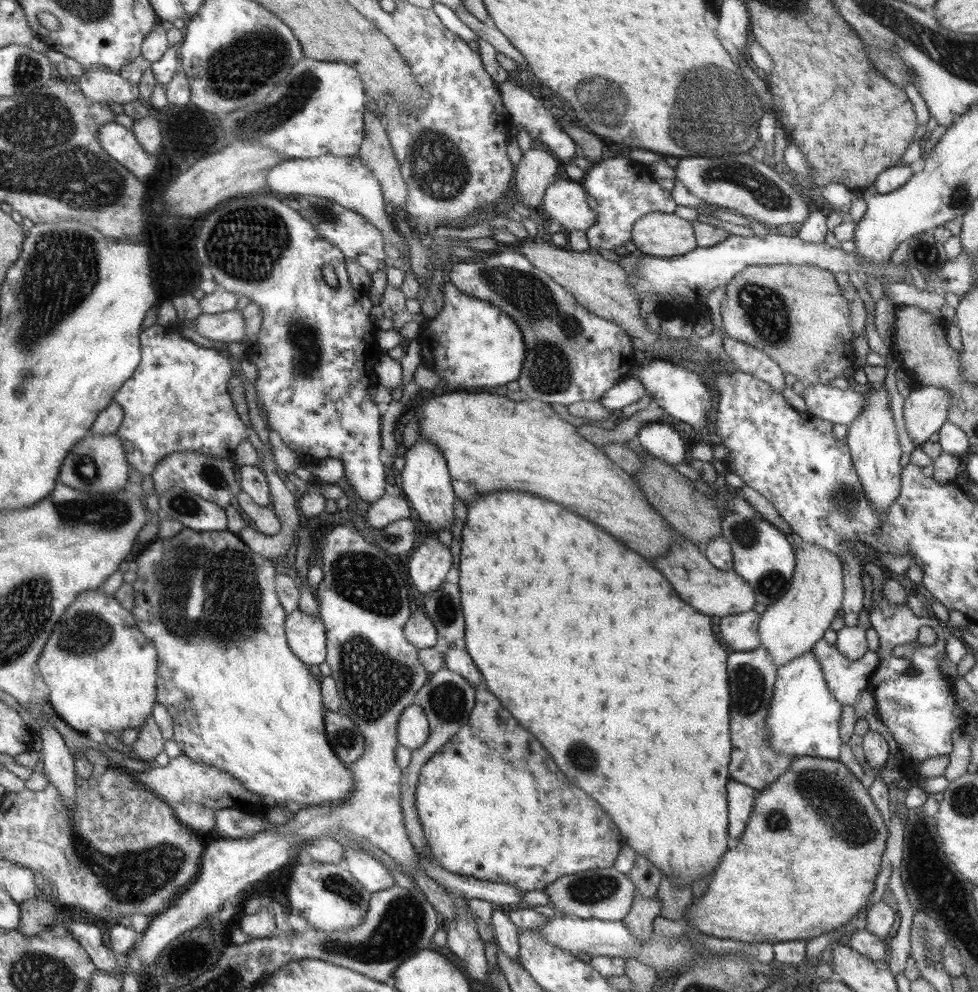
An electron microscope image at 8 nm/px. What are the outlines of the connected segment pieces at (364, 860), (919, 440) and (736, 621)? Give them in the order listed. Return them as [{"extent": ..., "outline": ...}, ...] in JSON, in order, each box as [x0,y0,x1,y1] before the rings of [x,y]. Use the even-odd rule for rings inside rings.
[{"extent":[344,846,394,892],"outline":[[[344,846],[344,866],[370,892],[388,890],[394,886],[392,874],[369,853],[352,846]]]},{"extent":[904,386,950,447],"outline":[[[924,386],[912,388],[904,401],[906,430],[916,447],[929,441],[949,420],[950,394],[946,388]]]},{"extent":[721,609,763,652],"outline":[[[754,609],[746,613],[721,617],[722,639],[728,646],[732,646],[734,651],[748,652],[758,649],[763,646],[759,635],[760,620],[761,614]]]}]

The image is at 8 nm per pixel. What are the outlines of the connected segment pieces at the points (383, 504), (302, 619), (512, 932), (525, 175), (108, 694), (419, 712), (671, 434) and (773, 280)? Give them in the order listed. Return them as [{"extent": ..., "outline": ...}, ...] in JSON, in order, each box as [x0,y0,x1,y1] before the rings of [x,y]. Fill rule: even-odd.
[{"extent":[366,491,411,529],"outline":[[[394,491],[374,501],[366,512],[368,524],[374,529],[382,529],[397,520],[410,518],[411,514],[408,502],[404,497],[394,494]]]},{"extent":[286,609,327,665],"outline":[[[300,609],[287,615],[286,620],[287,642],[300,660],[309,665],[322,664],[327,658],[327,630],[320,615],[310,615]]]},{"extent":[491,910,520,963],"outline":[[[494,910],[491,926],[494,929],[496,943],[503,954],[513,962],[519,963],[520,945],[519,929],[509,919],[507,911]]]},{"extent":[516,145,560,210],"outline":[[[533,145],[516,167],[516,192],[521,204],[538,210],[545,190],[556,180],[560,162],[550,151]]]},{"extent":[36,590,156,734],"outline":[[[103,590],[80,593],[67,607],[64,622],[52,632],[48,650],[40,654],[36,670],[50,688],[55,714],[72,729],[87,734],[90,727],[98,727],[103,733],[136,728],[140,730],[150,716],[156,702],[156,646],[139,629],[138,619],[122,608],[112,596]]]},{"extent":[398,704,431,751],"outline":[[[418,704],[408,706],[399,719],[398,736],[400,744],[410,751],[422,749],[431,736],[427,714]]]},{"extent":[637,421,688,464],"outline":[[[670,421],[644,424],[637,434],[640,444],[652,456],[669,464],[682,464],[688,458],[686,444],[678,433],[678,428]]]},{"extent":[720,264,854,387],"outline":[[[774,264],[771,266],[750,266],[735,278],[732,278],[732,281],[729,281],[726,285],[726,296],[721,301],[720,307],[723,328],[726,330],[725,334],[729,338],[744,342],[747,346],[764,352],[764,354],[776,361],[785,373],[796,376],[798,382],[802,382],[806,387],[816,386],[816,384],[828,386],[830,380],[834,380],[834,378],[838,378],[838,376],[846,378],[846,370],[854,366],[854,350],[852,350],[854,334],[852,334],[852,326],[850,326],[850,310],[852,310],[852,302],[846,300],[846,298],[842,296],[842,290],[838,288],[836,280],[837,278],[830,271],[825,270],[823,267],[813,265]]]}]

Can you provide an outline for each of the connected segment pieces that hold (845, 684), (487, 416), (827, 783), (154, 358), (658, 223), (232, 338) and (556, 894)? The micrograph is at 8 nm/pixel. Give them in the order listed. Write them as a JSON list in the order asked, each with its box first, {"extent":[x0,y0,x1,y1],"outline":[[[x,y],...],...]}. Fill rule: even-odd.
[{"extent":[814,639,880,707],"outline":[[[825,639],[816,642],[814,648],[814,655],[820,661],[822,670],[824,672],[827,686],[835,696],[835,699],[842,703],[842,706],[855,707],[860,699],[862,691],[869,688],[869,679],[874,674],[877,662],[880,662],[880,657],[874,651],[868,650],[862,658],[858,660],[850,660],[846,655],[842,655],[836,645],[828,643]]]},{"extent":[411,390,684,558],"outline":[[[456,390],[450,394],[434,396],[419,405],[414,403],[411,407],[416,407],[415,417],[418,417],[420,429],[418,438],[438,444],[442,454],[448,454],[453,487],[460,500],[466,504],[492,490],[528,490],[540,498],[552,498],[552,502],[560,502],[568,510],[576,510],[576,514],[592,518],[592,522],[600,522],[604,530],[616,534],[616,538],[632,546],[632,550],[638,554],[644,554],[644,558],[664,556],[672,544],[684,538],[652,507],[631,473],[616,465],[604,453],[604,449],[584,440],[576,426],[562,420],[548,403],[530,398],[516,402],[510,400],[502,390],[481,390],[479,393]]]},{"extent":[684,756,889,943],"outline":[[[808,756],[798,757],[790,764],[788,771],[784,772],[776,782],[772,782],[772,785],[768,786],[767,789],[758,793],[747,829],[738,839],[736,846],[732,850],[728,850],[728,854],[724,854],[724,866],[720,866],[720,870],[716,870],[716,874],[710,876],[708,889],[704,895],[693,899],[692,905],[686,909],[684,920],[688,921],[694,929],[708,934],[708,936],[732,938],[732,940],[747,943],[808,941],[815,936],[834,931],[850,921],[866,906],[868,898],[874,890],[874,878],[880,868],[880,854],[886,848],[886,838],[888,838],[889,829],[886,828],[884,822],[878,807],[874,806],[869,792],[857,776],[852,774],[852,770],[848,770],[846,764],[839,762],[839,760]]]},{"extent":[114,323,248,476],"outline":[[[154,323],[152,326],[144,329],[144,332],[141,334],[142,361],[135,370],[135,374],[132,374],[132,378],[128,378],[128,381],[122,386],[122,389],[115,394],[114,398],[116,403],[122,406],[122,411],[124,411],[124,418],[122,424],[120,424],[120,428],[115,431],[116,435],[122,439],[124,453],[127,454],[127,460],[131,463],[131,468],[134,468],[134,470],[138,471],[142,476],[146,474],[151,475],[156,465],[160,464],[160,460],[163,460],[164,457],[174,451],[196,451],[210,457],[234,459],[234,449],[236,449],[236,446],[238,446],[242,440],[246,440],[246,436],[248,436],[248,434],[244,432],[244,422],[240,420],[240,416],[238,416],[238,412],[236,412],[236,408],[234,408],[234,402],[230,394],[228,394],[228,380],[233,376],[232,364],[228,357],[223,356],[218,350],[202,348],[202,346],[194,344],[192,340],[188,340],[188,338],[182,336],[182,330],[180,333],[167,332],[166,329],[170,326],[171,324],[162,326]]]},{"extent":[632,213,698,258],"outline":[[[651,213],[633,226],[632,242],[640,254],[672,258],[692,253],[698,248],[694,228],[676,214]]]},{"extent":[194,311,246,343],"outline":[[[241,311],[204,314],[194,319],[196,332],[212,341],[240,343],[246,336],[244,317]]]},{"extent":[543,867,636,921],"outline":[[[614,867],[590,868],[584,872],[560,876],[543,890],[549,896],[550,906],[554,907],[560,915],[584,920],[622,921],[634,903],[636,885],[628,875],[618,872]]]}]

